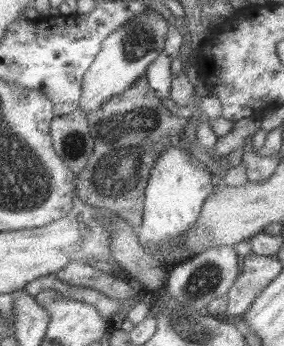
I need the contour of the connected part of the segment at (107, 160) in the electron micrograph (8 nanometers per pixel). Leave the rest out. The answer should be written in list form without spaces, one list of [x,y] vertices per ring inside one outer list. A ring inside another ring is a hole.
[[[142,76],[129,90],[126,90],[110,100],[106,100],[100,108],[90,112],[89,123],[94,140],[95,153],[90,159],[86,170],[78,177],[78,196],[84,204],[90,207],[112,209],[122,218],[128,220],[137,229],[145,218],[145,204],[149,179],[153,175],[157,162],[169,149],[180,146],[180,137],[188,127],[187,117],[174,116],[157,91],[150,85],[148,76]]]

